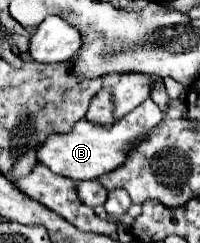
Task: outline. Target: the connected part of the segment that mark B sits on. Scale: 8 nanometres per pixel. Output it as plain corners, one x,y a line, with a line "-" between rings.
146,98
140,106
136,106
130,114
126,114
122,120
114,122
112,128
96,128
92,122
76,122
76,126
68,134
50,134
44,144
36,148
36,158
40,164
48,166
54,174
72,178
72,180
94,180
106,172
116,170
122,166
128,158
130,144
148,128
156,126
162,120
160,108
152,102
152,98

